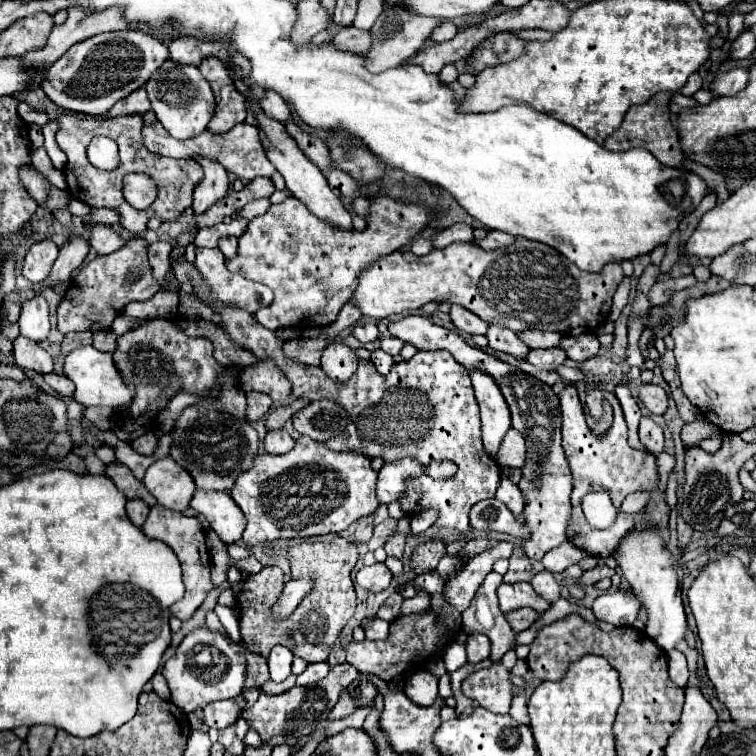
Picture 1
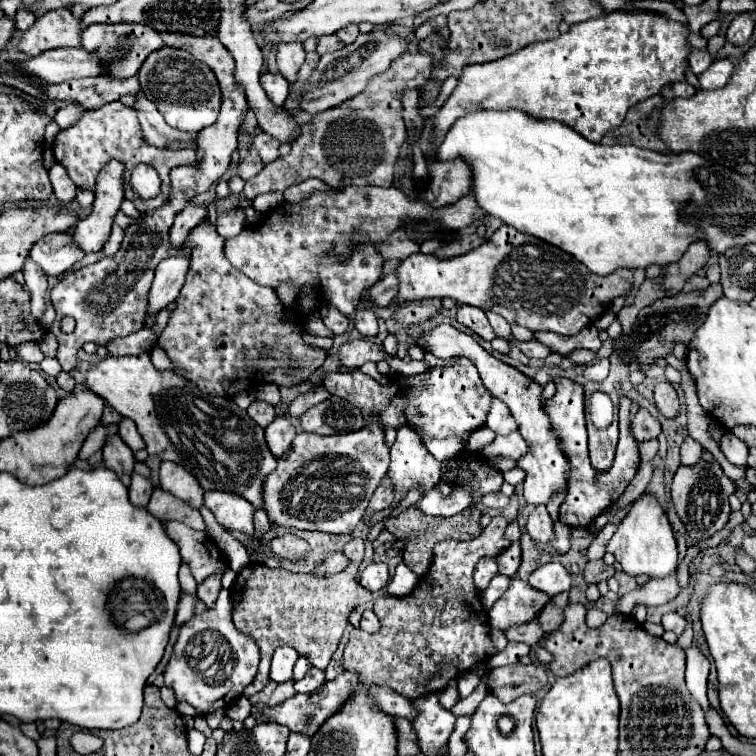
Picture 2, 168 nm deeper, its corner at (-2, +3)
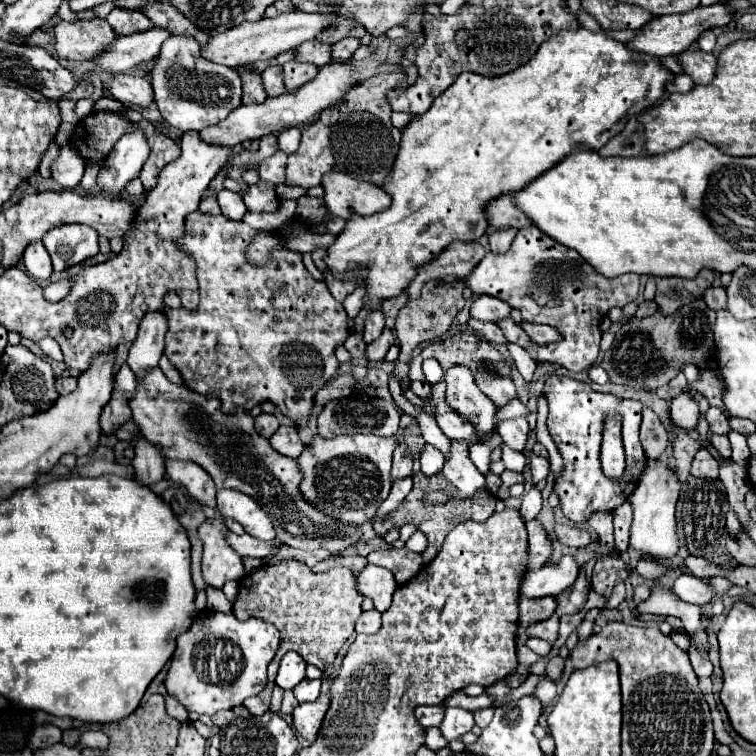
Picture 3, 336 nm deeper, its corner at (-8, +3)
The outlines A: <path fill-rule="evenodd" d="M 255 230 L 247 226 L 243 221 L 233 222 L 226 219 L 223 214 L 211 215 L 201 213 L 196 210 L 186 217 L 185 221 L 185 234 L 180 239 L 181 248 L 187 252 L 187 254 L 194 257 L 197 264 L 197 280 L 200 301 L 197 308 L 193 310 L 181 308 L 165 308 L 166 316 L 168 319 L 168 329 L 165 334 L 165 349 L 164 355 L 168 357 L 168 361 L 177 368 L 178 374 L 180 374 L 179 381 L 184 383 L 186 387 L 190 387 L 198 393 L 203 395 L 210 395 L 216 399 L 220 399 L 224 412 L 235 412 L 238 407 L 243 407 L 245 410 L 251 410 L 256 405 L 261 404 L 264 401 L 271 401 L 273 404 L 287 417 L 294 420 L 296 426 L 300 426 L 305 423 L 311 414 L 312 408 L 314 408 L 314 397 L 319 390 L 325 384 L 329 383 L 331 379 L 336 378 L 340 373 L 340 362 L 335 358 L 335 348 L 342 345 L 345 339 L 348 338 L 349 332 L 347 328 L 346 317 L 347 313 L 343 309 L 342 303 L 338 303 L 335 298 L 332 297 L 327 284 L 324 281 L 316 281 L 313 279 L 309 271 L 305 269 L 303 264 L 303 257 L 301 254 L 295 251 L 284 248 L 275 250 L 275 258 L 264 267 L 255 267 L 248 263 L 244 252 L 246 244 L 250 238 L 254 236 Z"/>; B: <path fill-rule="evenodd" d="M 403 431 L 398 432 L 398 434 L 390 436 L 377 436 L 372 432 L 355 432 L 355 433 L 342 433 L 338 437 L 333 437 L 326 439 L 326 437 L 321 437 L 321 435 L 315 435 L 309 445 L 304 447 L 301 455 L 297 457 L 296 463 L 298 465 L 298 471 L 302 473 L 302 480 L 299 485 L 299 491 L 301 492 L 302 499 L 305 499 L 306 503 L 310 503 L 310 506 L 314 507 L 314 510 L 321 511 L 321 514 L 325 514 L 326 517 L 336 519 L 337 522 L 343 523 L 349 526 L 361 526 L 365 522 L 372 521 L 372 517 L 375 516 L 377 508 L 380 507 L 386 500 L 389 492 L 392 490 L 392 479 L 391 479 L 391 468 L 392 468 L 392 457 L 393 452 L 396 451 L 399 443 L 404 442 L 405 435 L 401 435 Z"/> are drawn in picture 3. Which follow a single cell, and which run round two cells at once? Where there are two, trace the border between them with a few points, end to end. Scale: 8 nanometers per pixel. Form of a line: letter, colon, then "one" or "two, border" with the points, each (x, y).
A: one
B: one

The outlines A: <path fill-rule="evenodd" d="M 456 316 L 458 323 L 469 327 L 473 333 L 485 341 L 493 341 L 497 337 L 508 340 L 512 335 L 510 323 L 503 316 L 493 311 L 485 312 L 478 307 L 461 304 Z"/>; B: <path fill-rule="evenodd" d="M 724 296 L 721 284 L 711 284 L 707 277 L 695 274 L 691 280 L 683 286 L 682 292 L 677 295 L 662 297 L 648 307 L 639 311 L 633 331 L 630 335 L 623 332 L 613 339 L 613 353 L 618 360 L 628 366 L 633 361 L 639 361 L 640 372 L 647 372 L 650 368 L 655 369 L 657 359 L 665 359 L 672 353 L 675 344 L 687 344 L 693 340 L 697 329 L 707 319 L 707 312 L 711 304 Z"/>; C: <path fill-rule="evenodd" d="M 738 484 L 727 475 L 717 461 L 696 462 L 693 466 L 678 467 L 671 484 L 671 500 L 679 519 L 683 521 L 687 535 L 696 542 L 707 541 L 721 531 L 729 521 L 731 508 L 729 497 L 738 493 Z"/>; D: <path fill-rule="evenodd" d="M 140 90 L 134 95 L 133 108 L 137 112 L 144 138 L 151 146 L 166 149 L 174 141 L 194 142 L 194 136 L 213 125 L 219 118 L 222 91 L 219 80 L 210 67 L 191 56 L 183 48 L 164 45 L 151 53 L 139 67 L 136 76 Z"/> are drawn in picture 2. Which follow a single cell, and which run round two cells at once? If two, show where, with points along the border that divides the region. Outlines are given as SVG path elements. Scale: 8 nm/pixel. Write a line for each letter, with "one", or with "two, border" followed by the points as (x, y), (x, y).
A: two, border (486, 312), (485, 316), (489, 321), (490, 327), (497, 336)
B: two, border (712, 284), (700, 290), (682, 292)
C: one
D: two, border (139, 90), (153, 103), (156, 110), (168, 124), (178, 130), (191, 132), (194, 135)

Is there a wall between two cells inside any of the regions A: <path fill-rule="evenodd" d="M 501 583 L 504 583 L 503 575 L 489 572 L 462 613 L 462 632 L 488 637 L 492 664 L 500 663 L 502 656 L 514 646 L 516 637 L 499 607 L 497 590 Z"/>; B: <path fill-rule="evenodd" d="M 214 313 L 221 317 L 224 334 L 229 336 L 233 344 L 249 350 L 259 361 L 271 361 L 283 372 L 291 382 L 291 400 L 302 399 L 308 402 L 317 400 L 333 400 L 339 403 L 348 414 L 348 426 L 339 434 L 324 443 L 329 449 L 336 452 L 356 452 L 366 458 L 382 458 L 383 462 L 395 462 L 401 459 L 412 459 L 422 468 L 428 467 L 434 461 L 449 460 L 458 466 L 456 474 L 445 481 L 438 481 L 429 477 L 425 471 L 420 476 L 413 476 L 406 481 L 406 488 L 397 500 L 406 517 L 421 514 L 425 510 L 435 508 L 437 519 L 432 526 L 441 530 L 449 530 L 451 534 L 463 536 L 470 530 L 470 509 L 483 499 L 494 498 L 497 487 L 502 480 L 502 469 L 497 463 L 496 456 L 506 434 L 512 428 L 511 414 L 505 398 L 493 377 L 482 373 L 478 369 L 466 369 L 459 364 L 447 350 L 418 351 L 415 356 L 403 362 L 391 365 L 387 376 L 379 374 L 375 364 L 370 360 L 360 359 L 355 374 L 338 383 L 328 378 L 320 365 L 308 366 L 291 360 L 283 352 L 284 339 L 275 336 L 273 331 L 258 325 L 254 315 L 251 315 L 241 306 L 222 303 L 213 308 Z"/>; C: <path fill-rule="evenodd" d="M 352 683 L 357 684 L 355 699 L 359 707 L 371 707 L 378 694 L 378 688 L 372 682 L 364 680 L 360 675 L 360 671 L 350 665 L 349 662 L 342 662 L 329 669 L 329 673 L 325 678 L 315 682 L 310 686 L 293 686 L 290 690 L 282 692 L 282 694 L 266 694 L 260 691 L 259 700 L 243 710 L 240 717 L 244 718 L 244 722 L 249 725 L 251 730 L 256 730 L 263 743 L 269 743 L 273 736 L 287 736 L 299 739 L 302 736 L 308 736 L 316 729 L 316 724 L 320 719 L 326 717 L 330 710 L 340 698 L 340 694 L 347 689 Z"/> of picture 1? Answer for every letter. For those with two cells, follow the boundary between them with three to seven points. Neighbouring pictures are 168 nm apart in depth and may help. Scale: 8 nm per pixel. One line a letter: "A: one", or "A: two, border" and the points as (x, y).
A: one
B: two, border (468, 369), (467, 373), (480, 415), (483, 447), (487, 453), (495, 457)
C: one

